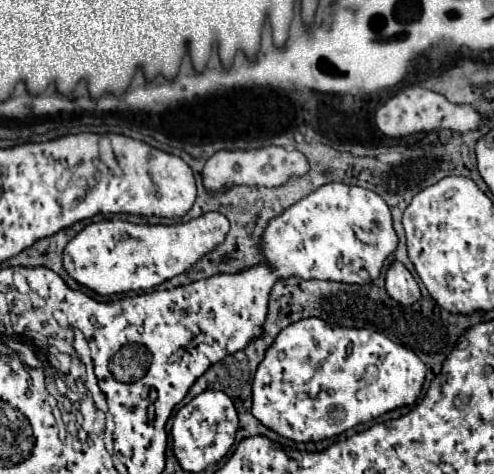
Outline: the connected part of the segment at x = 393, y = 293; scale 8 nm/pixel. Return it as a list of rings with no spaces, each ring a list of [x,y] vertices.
[[[397,260],[391,262],[391,266],[385,274],[385,290],[393,300],[397,300],[405,306],[415,303],[421,296],[413,274]]]

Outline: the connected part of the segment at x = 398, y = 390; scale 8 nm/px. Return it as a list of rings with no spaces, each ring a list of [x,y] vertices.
[[[311,317],[281,330],[267,350],[253,379],[251,412],[285,438],[317,442],[389,410],[413,406],[423,380],[425,364],[409,348],[373,330],[339,328]]]

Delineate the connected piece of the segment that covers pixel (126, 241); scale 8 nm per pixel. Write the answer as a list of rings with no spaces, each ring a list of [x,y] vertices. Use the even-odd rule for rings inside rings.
[[[207,212],[183,224],[133,224],[129,220],[119,220],[119,218],[101,220],[101,222],[93,222],[85,226],[73,240],[69,240],[63,252],[63,266],[71,278],[75,278],[79,284],[87,286],[89,290],[101,296],[121,294],[121,292],[131,292],[131,290],[135,292],[149,290],[177,274],[187,272],[205,254],[221,246],[225,242],[227,232],[229,232],[229,220],[221,212]]]

